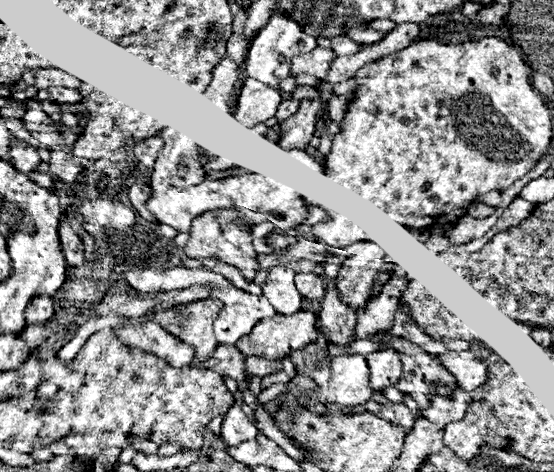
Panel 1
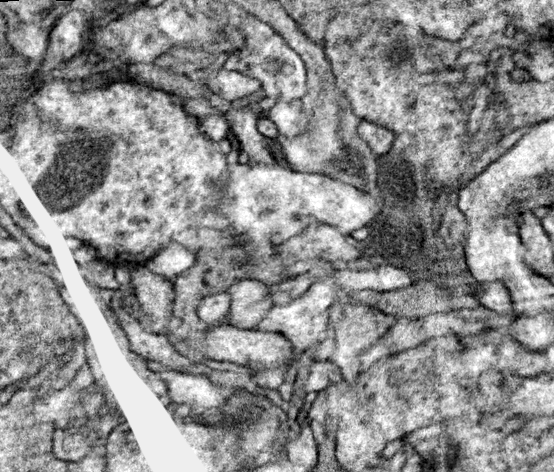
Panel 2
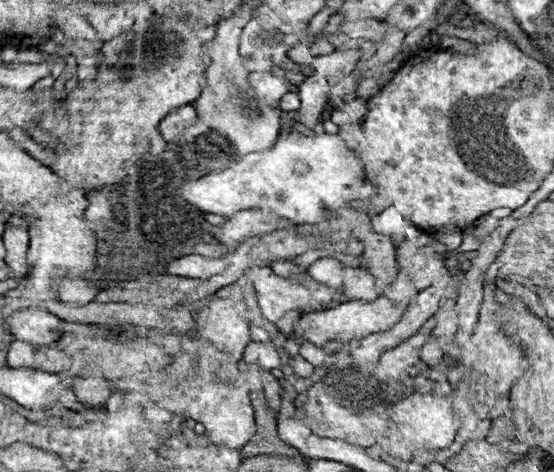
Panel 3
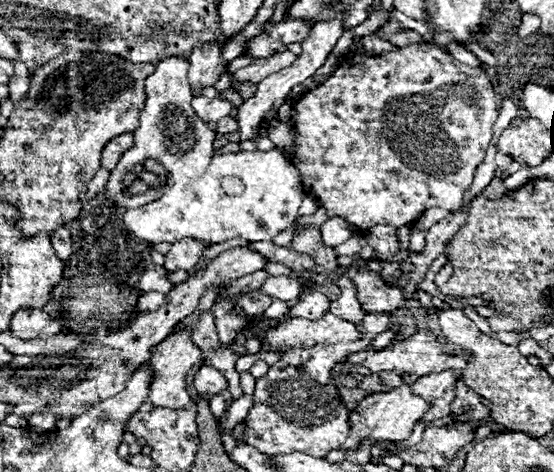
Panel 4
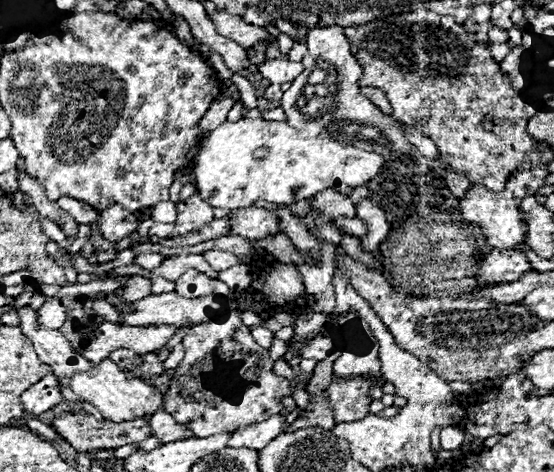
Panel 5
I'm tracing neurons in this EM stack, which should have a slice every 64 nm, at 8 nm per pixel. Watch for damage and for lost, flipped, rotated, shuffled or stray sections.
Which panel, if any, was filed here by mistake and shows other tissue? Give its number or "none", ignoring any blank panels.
none

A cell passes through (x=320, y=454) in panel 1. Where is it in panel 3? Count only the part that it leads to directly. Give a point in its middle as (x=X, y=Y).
(x=423, y=422)

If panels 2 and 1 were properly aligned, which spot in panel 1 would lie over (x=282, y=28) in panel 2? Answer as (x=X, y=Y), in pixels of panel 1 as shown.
(x=269, y=7)

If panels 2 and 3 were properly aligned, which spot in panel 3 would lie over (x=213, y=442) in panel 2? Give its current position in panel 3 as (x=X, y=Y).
(x=388, y=420)

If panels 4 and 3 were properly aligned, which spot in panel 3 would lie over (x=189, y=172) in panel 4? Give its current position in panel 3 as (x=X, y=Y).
(x=256, y=149)

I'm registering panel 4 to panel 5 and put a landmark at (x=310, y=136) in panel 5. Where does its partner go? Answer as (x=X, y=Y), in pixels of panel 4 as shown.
(x=182, y=180)

